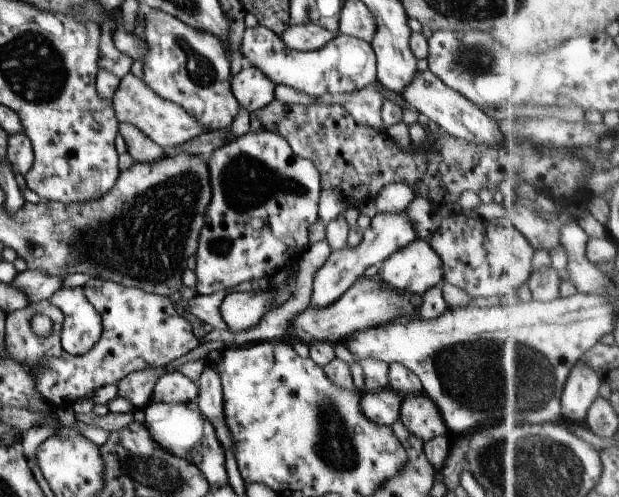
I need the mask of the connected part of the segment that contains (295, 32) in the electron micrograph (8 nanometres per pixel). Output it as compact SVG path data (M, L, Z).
M315 24L290 25L290 28L282 34L282 42L292 50L315 51L324 48L330 40L334 40L337 34L332 34Z

